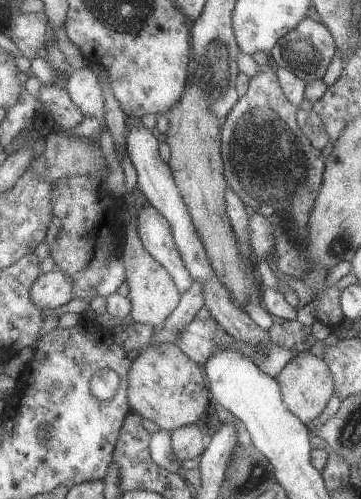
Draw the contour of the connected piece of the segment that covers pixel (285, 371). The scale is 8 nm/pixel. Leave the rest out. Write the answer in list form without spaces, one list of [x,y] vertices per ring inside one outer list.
[[[309,350],[294,355],[278,372],[275,380],[278,382],[283,404],[305,424],[321,413],[334,394],[333,379],[326,362]]]

